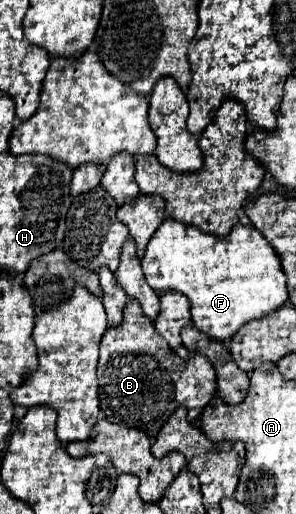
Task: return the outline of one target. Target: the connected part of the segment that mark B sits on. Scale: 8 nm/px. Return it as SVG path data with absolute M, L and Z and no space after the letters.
M133 299L125 305L121 325L109 327L101 339L97 379L101 399L99 417L137 427L151 439L159 433L177 405L185 405L189 411L187 419L195 421L217 389L211 361L201 353L191 353L185 361L181 361L169 349L169 343L159 337L153 321L141 313L141 305Z

